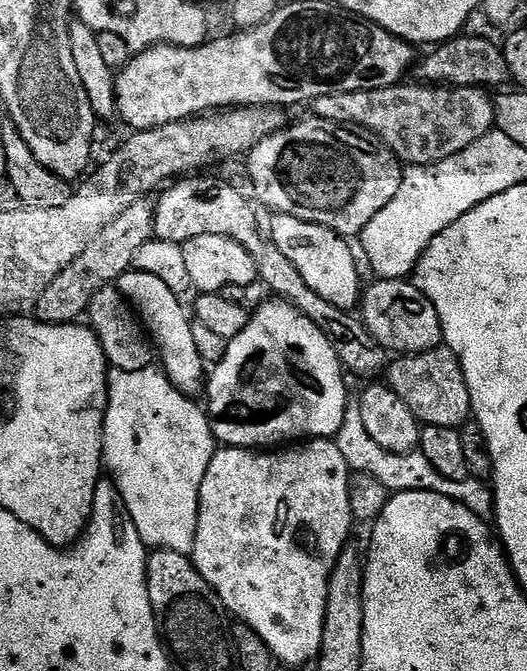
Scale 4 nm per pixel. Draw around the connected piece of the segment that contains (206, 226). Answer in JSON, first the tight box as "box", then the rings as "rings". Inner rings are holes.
{"box":[155,174,389,376],"rings":[[[204,174],[181,179],[164,190],[166,192],[162,196],[162,204],[156,212],[155,235],[161,240],[181,245],[185,240],[198,238],[202,234],[235,238],[256,259],[259,279],[265,280],[277,292],[273,293],[281,301],[294,305],[303,316],[310,318],[310,322],[314,322],[314,326],[321,328],[333,344],[338,346],[338,358],[351,375],[353,372],[356,376],[372,376],[380,367],[381,371],[389,363],[389,353],[368,333],[363,319],[356,317],[355,320],[352,312],[338,310],[338,306],[332,306],[326,298],[320,298],[306,284],[306,278],[298,274],[298,266],[294,266],[286,254],[275,251],[267,235],[260,236],[256,229],[257,205],[250,199],[249,193],[235,188],[228,180],[215,180],[212,176],[200,175]]]}

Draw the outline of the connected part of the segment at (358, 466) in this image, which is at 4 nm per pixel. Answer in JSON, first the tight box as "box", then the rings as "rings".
{"box":[334,404,495,519],"rings":[[[350,404],[344,415],[342,426],[334,437],[336,445],[342,451],[342,456],[351,471],[358,474],[368,474],[380,481],[390,492],[407,491],[428,491],[440,493],[443,496],[450,497],[452,500],[460,502],[467,507],[471,513],[478,514],[484,519],[491,519],[495,511],[495,500],[493,498],[491,487],[469,476],[462,481],[454,481],[440,474],[428,458],[420,450],[408,452],[406,454],[392,453],[387,451],[370,434],[366,433],[366,426],[363,425],[360,416],[359,405]]]}

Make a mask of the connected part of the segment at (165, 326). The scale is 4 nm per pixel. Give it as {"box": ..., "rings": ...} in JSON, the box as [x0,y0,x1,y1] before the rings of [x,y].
{"box":[116,269,206,396],"rings":[[[134,269],[124,271],[126,273],[116,281],[116,287],[135,308],[147,333],[157,339],[159,351],[160,348],[164,351],[161,356],[159,353],[158,360],[169,379],[184,393],[191,396],[199,395],[198,392],[204,384],[206,386],[206,363],[200,356],[197,331],[187,307],[185,310],[182,306],[178,298],[179,293],[152,270],[144,272]]]}

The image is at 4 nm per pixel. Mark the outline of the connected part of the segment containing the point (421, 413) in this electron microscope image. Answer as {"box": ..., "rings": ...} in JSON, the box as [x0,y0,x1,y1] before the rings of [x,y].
{"box":[387,346,472,429],"rings":[[[446,346],[401,355],[387,365],[387,372],[387,386],[410,408],[421,425],[459,429],[460,423],[469,419],[472,411],[470,390],[460,360]]]}

